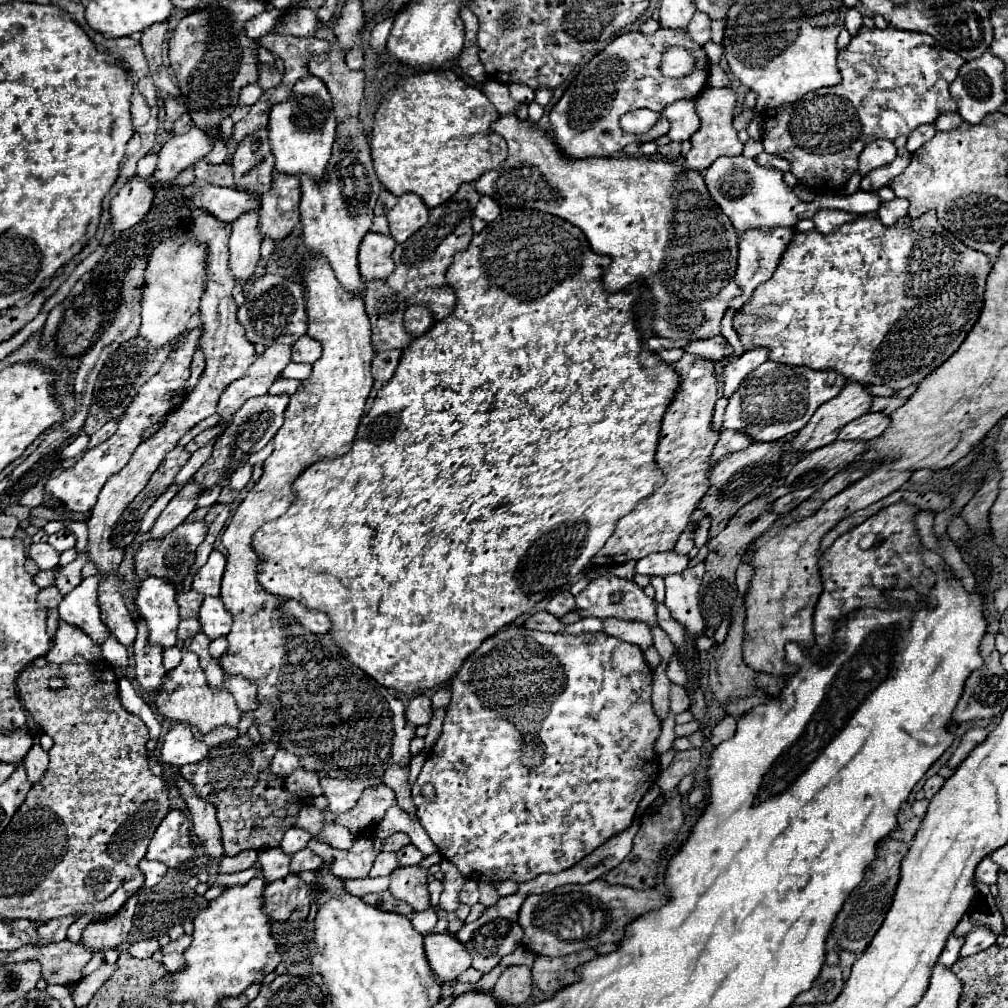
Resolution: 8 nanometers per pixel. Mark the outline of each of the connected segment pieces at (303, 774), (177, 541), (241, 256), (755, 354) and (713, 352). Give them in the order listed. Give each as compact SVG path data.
M298 767L288 779L286 779L286 789L290 793L300 793L300 791L306 791L310 793L312 797L318 797L322 793L322 787L318 783L318 775L316 771L306 771L302 767Z
M184 521L182 525L178 525L174 531L166 533L164 537L156 537L156 539L148 539L140 545L140 549L134 555L134 573L136 573L136 581L134 585L138 587L140 581L144 581L150 575L156 577L172 577L176 575L177 579L184 578L188 573L190 565L194 563L194 555L196 555L196 547L204 541L208 527L204 521Z
M258 209L244 213L236 221L232 221L230 233L230 267L236 281L254 281L256 263L260 259L260 243L262 235L258 229Z
M752 349L752 351L746 351L740 359L734 359L730 363L726 363L722 367L722 373L718 375L724 383L724 397L730 397L738 387L740 383L746 379L748 373L752 373L756 367L760 367L764 361L768 361L768 349Z
M722 335L712 337L712 339L700 339L700 341L692 341L684 351L686 353L694 353L694 355L704 355L706 359L716 359L720 361L720 355L730 355L732 349L724 347L722 343L728 343Z

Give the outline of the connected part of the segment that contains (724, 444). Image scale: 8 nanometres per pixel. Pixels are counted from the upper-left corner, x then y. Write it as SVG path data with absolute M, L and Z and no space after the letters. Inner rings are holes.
M722 429L720 431L720 439L718 439L718 443L714 447L714 453L712 453L710 465L714 465L726 453L734 453L734 451L746 449L750 443L752 443L752 439L748 435L742 435L738 431L730 431L730 429Z

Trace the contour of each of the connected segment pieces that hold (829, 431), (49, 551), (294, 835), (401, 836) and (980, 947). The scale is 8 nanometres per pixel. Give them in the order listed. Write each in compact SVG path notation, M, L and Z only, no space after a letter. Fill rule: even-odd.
M850 381L836 399L830 399L812 415L808 427L804 427L790 445L796 451L814 451L836 441L844 425L870 411L872 399L874 395L862 383Z
M34 543L30 547L30 557L36 561L40 569L54 569L60 561L60 553L54 547L50 547L48 543L40 543L40 545Z
M292 827L288 833L284 833L284 839L282 839L282 851L284 853L296 853L296 851L300 851L300 849L304 849L306 845L308 845L308 841L310 841L310 833L308 831L304 831L304 829L298 829L298 827Z
M394 833L394 835L390 835L390 837L386 837L382 841L382 851L396 853L396 851L400 851L406 845L410 845L410 837L406 833Z
M988 925L974 927L974 929L966 935L966 943L964 943L962 951L960 951L960 957L988 949L990 945L996 943L996 939L998 939L998 935L996 935Z

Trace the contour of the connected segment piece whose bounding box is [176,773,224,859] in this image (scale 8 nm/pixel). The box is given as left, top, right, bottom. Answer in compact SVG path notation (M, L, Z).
M176 773L176 785L180 789L180 797L184 799L184 805L190 811L192 823L194 823L194 833L202 841L202 847L208 857L220 859L222 857L222 837L220 837L220 825L216 821L216 809L208 799L202 799L196 791L194 785L182 779L180 773Z

